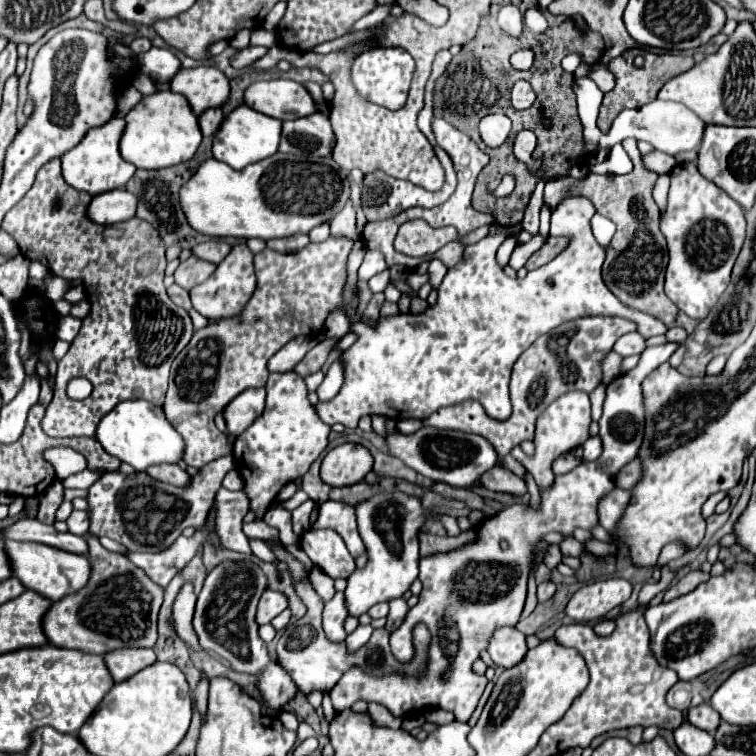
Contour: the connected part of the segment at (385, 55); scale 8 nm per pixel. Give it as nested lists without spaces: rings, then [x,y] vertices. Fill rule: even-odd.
[[[378,48],[374,52],[366,52],[364,58],[358,58],[352,66],[352,72],[354,72],[354,84],[364,98],[368,98],[374,104],[386,106],[390,110],[398,110],[408,98],[414,60],[402,48]]]

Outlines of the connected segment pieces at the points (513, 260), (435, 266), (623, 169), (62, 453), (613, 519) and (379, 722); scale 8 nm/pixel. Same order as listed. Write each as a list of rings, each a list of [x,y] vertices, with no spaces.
[[[536,234],[536,236],[532,236],[530,242],[526,242],[526,244],[522,244],[522,246],[516,246],[514,252],[512,252],[512,256],[510,256],[510,266],[512,266],[514,270],[520,270],[520,268],[526,264],[526,260],[528,260],[540,246],[546,244],[546,240],[548,240],[548,238]]]
[[[432,259],[429,262],[428,275],[430,277],[429,283],[432,288],[437,290],[442,283],[444,276],[447,274],[447,267],[438,259]]]
[[[616,144],[610,150],[610,156],[606,158],[606,162],[598,164],[598,166],[589,166],[589,172],[596,174],[628,174],[632,172],[632,162],[628,158],[628,154],[624,152],[622,144]]]
[[[54,446],[54,448],[46,450],[44,458],[46,458],[46,462],[50,462],[54,466],[58,480],[66,480],[68,476],[78,474],[86,468],[86,458],[82,454],[78,454],[74,448],[66,448],[66,446]]]
[[[614,488],[610,494],[606,494],[606,498],[602,498],[602,502],[598,504],[598,520],[608,532],[616,526],[628,502],[630,502],[630,490],[622,488]]]
[[[368,704],[368,714],[376,726],[386,726],[392,730],[398,730],[402,724],[402,718],[394,718],[384,706],[380,704]]]

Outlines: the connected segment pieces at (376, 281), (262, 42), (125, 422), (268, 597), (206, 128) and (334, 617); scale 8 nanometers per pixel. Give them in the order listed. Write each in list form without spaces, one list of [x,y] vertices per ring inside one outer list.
[[[388,270],[376,274],[376,276],[370,278],[370,282],[368,282],[368,286],[374,293],[384,292],[388,284],[390,284],[390,272],[388,272]]]
[[[256,28],[252,30],[252,36],[250,36],[250,44],[258,44],[258,46],[274,46],[278,44],[278,34],[276,32],[268,32],[264,28]]]
[[[126,400],[116,404],[116,408],[110,410],[100,420],[96,430],[96,440],[102,444],[102,448],[108,454],[134,466],[138,472],[144,472],[152,464],[162,464],[162,462],[176,464],[178,460],[182,460],[184,454],[182,436],[164,418],[162,408],[146,400]]]
[[[266,590],[258,602],[258,612],[256,612],[258,626],[272,622],[272,618],[276,618],[286,608],[288,608],[288,598],[282,592]]]
[[[210,108],[210,110],[204,110],[204,112],[198,116],[198,124],[200,124],[202,134],[204,134],[204,136],[214,136],[214,132],[218,130],[222,118],[224,118],[222,108]]]
[[[336,592],[334,598],[330,602],[324,604],[324,632],[328,636],[330,642],[344,642],[346,640],[346,632],[344,632],[344,618],[348,616],[346,610],[346,602],[344,602],[344,594]]]

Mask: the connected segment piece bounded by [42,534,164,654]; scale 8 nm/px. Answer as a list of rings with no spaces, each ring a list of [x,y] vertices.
[[[88,536],[88,546],[92,570],[86,586],[78,590],[78,594],[60,598],[44,614],[42,630],[48,642],[60,648],[76,648],[90,654],[106,654],[126,646],[152,648],[158,638],[156,616],[162,606],[164,590],[126,556],[102,548],[96,536]]]

